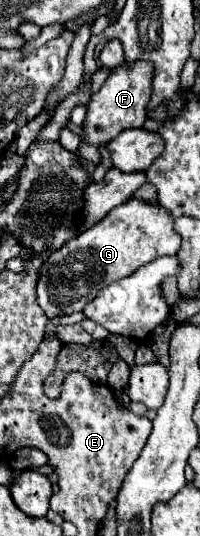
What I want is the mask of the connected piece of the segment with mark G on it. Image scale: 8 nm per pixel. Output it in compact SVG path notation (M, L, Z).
M132 196L46 258L42 264L42 278L38 280L38 304L48 318L78 312L94 300L104 286L130 276L140 266L160 256L176 254L180 244L182 238L178 238L174 230L174 216L166 208Z

